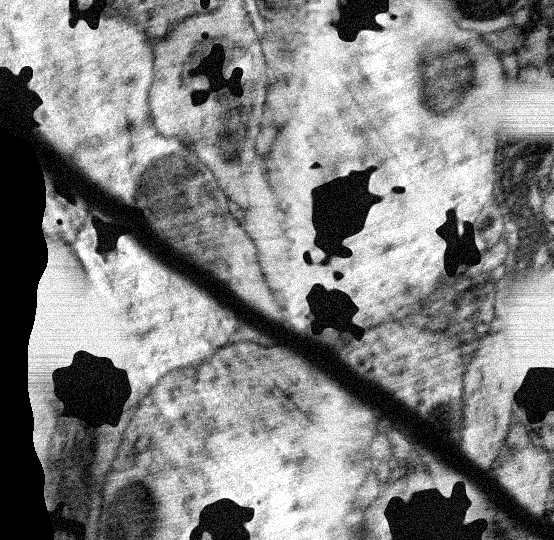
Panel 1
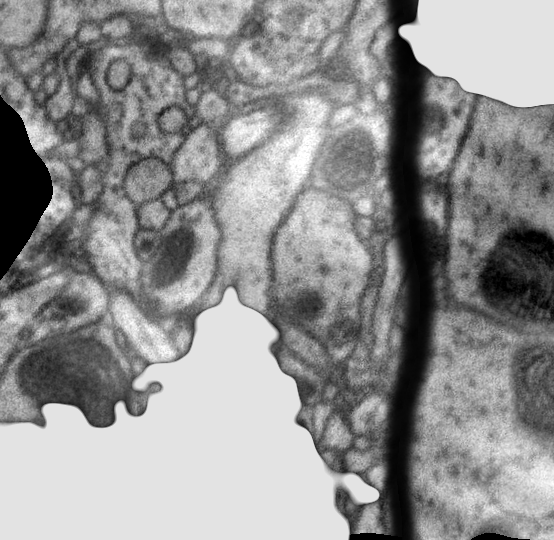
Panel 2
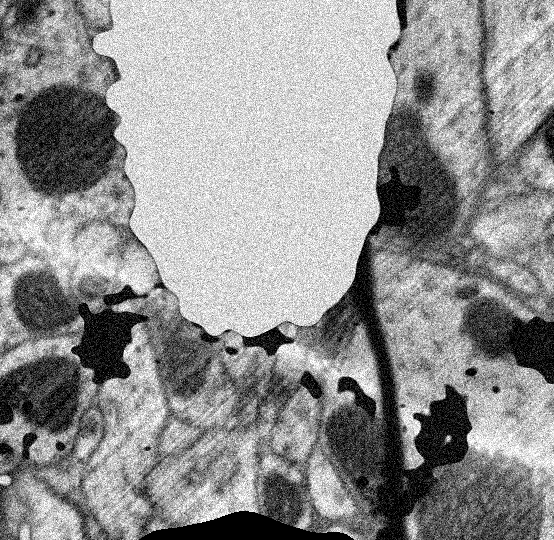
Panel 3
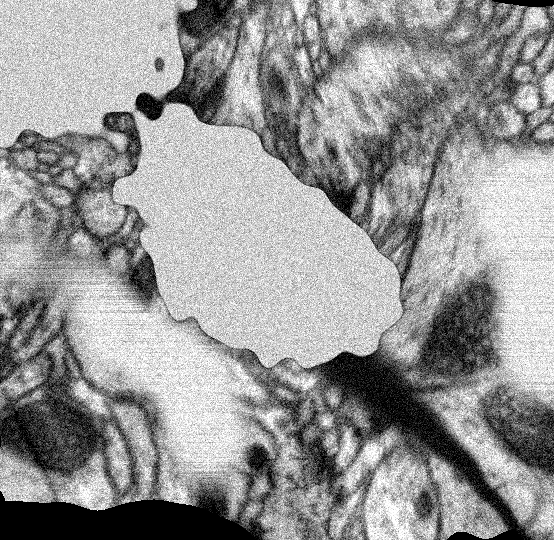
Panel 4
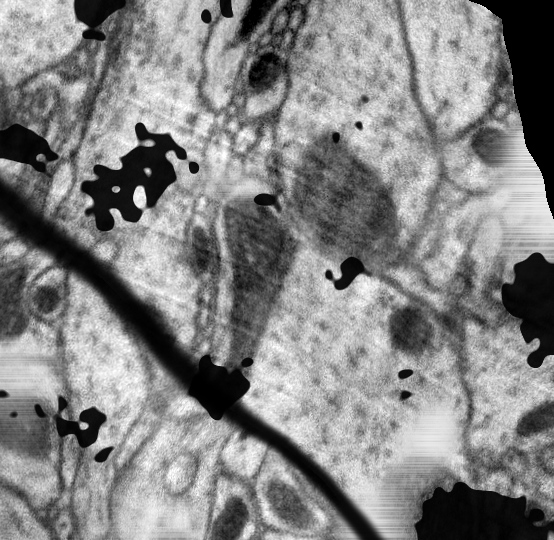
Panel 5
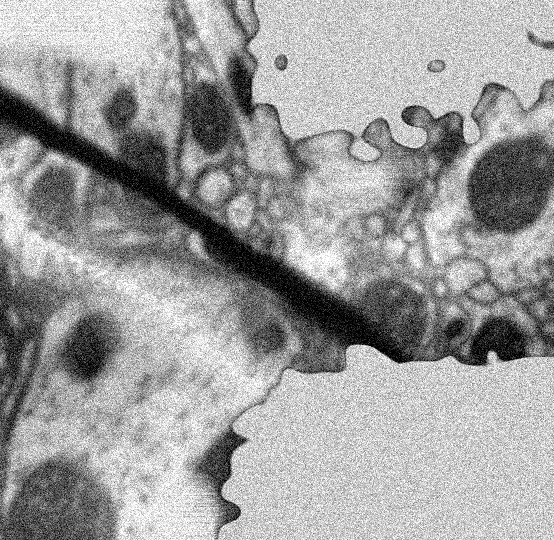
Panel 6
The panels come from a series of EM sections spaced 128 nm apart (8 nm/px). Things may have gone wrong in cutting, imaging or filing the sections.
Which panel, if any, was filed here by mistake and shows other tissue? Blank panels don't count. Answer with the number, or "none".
1

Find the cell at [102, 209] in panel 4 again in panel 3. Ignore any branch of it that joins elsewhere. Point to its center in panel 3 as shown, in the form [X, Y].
[95, 240]

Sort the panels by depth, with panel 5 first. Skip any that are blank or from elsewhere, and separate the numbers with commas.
5, 3, 6, 2, 4

